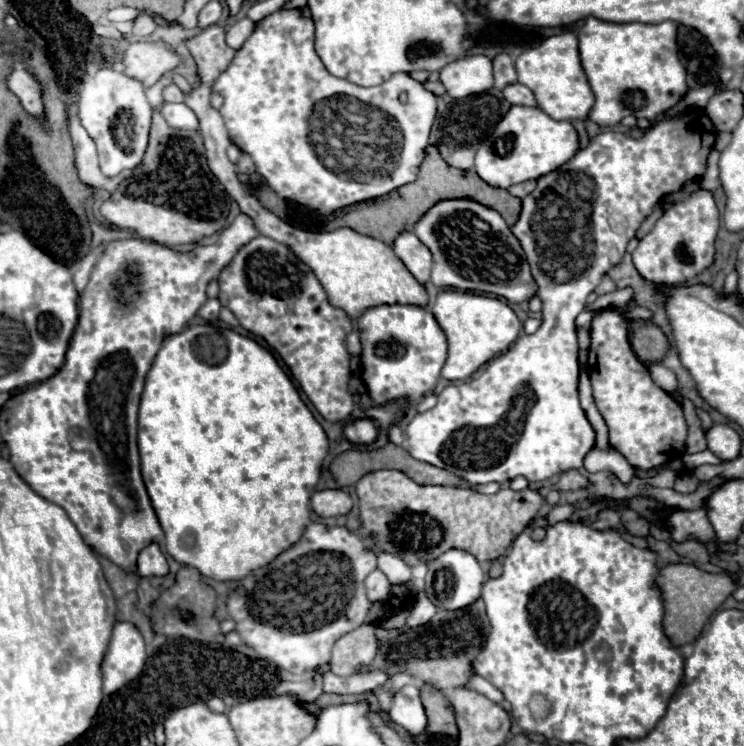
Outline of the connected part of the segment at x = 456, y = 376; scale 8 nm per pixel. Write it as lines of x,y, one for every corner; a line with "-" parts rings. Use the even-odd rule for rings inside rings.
442,290
436,298
432,314
448,340
448,358
442,366
442,378
446,380
466,380
472,376
484,362
508,350
508,346
520,336
522,324
514,310
498,298
472,294
472,292
454,292

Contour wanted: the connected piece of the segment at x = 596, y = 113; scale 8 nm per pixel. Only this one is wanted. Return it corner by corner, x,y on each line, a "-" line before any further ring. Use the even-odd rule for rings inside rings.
586,18
584,26
578,32
578,40
580,40
582,68
588,76
588,82
590,82
592,92
594,92
594,104
588,112
588,120
592,120
600,126
616,126
626,116
654,120
660,112
666,112
674,104
678,104
688,90
686,68
682,66
682,62
678,58
676,24
674,22
614,24
614,22
604,22
598,18
-
634,90
638,90
638,98
624,98
624,94
634,92

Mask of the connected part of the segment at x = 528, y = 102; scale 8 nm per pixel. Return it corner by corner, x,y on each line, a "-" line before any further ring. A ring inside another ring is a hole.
510,84
510,86
506,86
504,88
504,98
510,104
516,104
516,106
534,106
534,108
538,106
532,90
526,88
524,84

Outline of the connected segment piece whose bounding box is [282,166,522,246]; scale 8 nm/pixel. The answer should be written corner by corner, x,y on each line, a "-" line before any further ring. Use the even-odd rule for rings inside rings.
420,168
418,172
418,178
412,182
412,184
404,184
396,190
392,190
390,194
386,194
384,198
376,198
376,200
368,200
368,202
358,202
358,204
352,204
348,208
342,208
338,212
334,212
332,216
328,218
310,218
310,216
316,216
296,204
286,204
284,212
282,212
282,218
288,220
290,224
302,228
302,222
304,222
304,228
308,230
336,230
336,228
352,228
360,234
366,234
366,236
372,236
376,240
382,240
384,244
392,244
394,238
404,232
404,230
412,230
414,224
418,222
418,218
432,206
436,204
438,200
444,200
444,198
472,198
496,212
500,212
506,220
508,226
514,226
518,216
520,216
520,208
522,208
522,200
520,198
514,198
508,190
504,188
492,188
488,186
484,180
480,180
480,176
476,176
474,170
458,170
458,168

